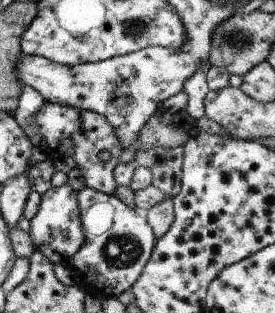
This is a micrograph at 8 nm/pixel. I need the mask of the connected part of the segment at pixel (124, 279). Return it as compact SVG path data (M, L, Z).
M84 186L77 192L85 241L71 259L71 271L88 291L117 297L131 289L151 257L156 237L143 212L127 207L115 195Z

